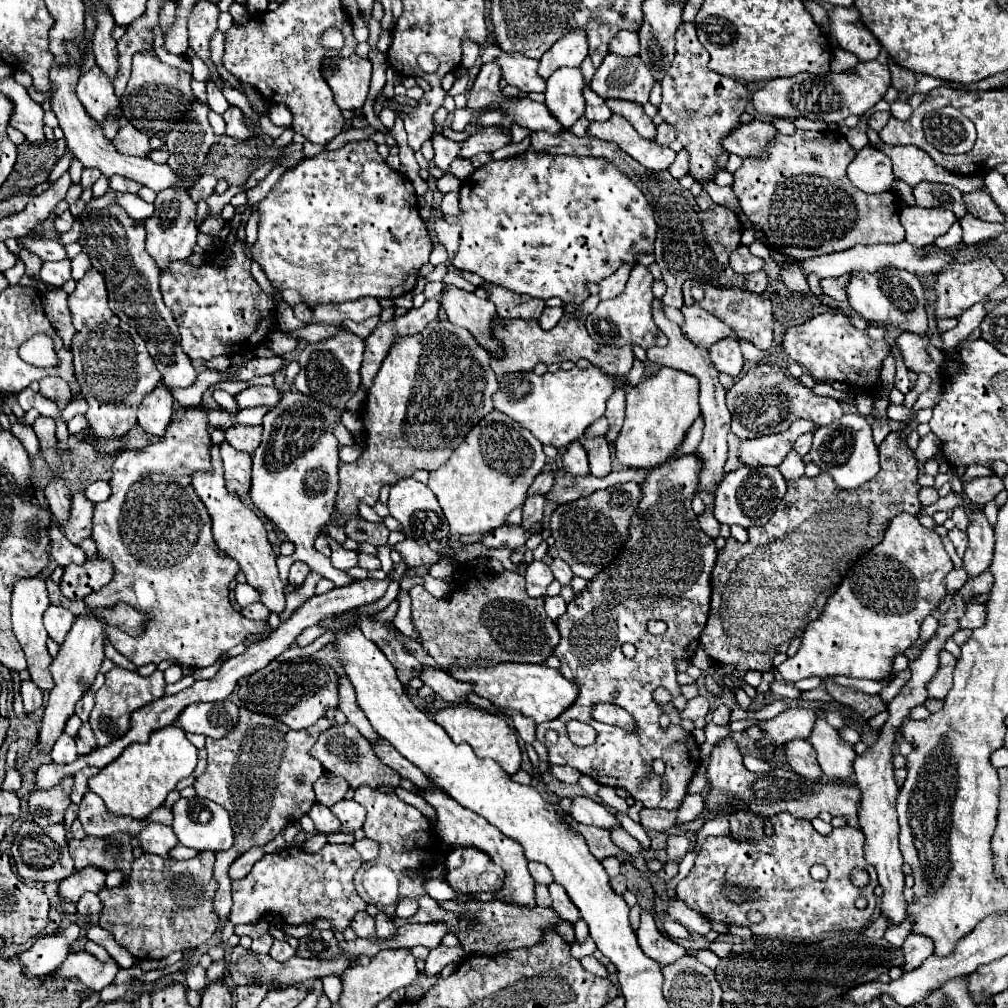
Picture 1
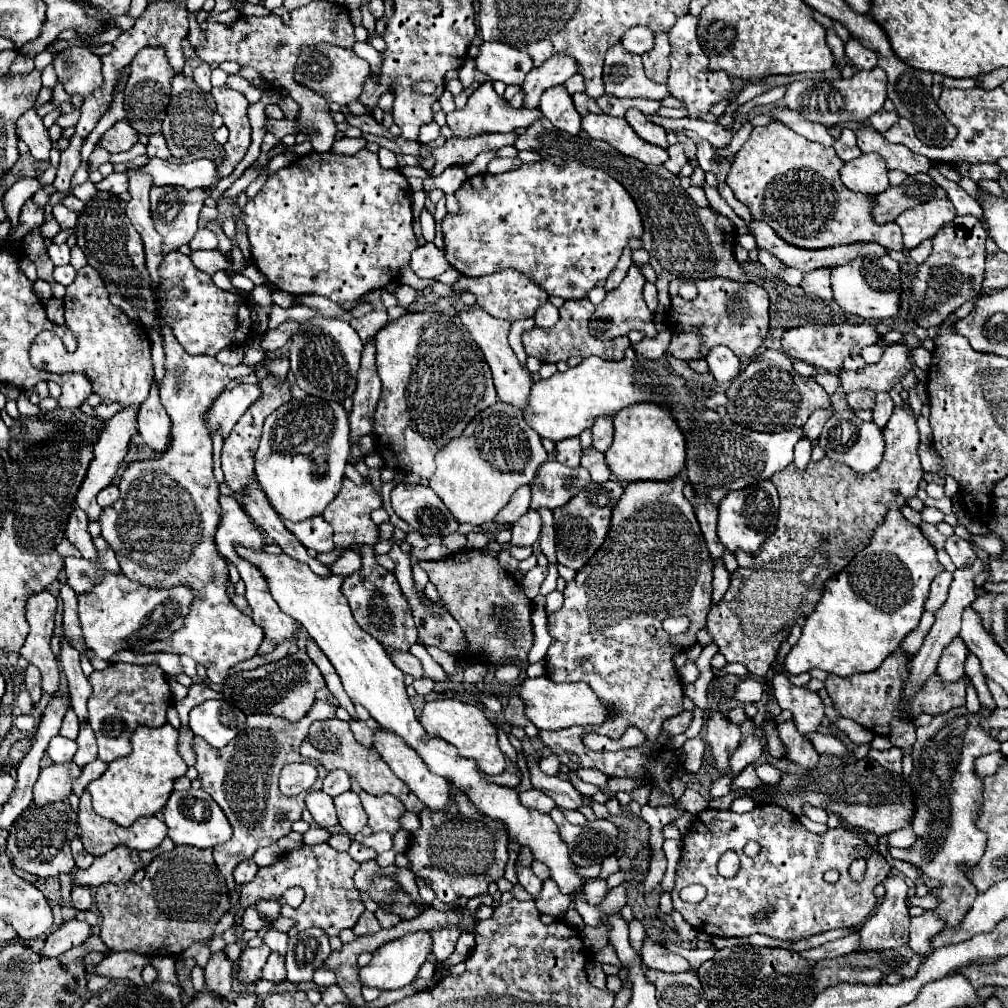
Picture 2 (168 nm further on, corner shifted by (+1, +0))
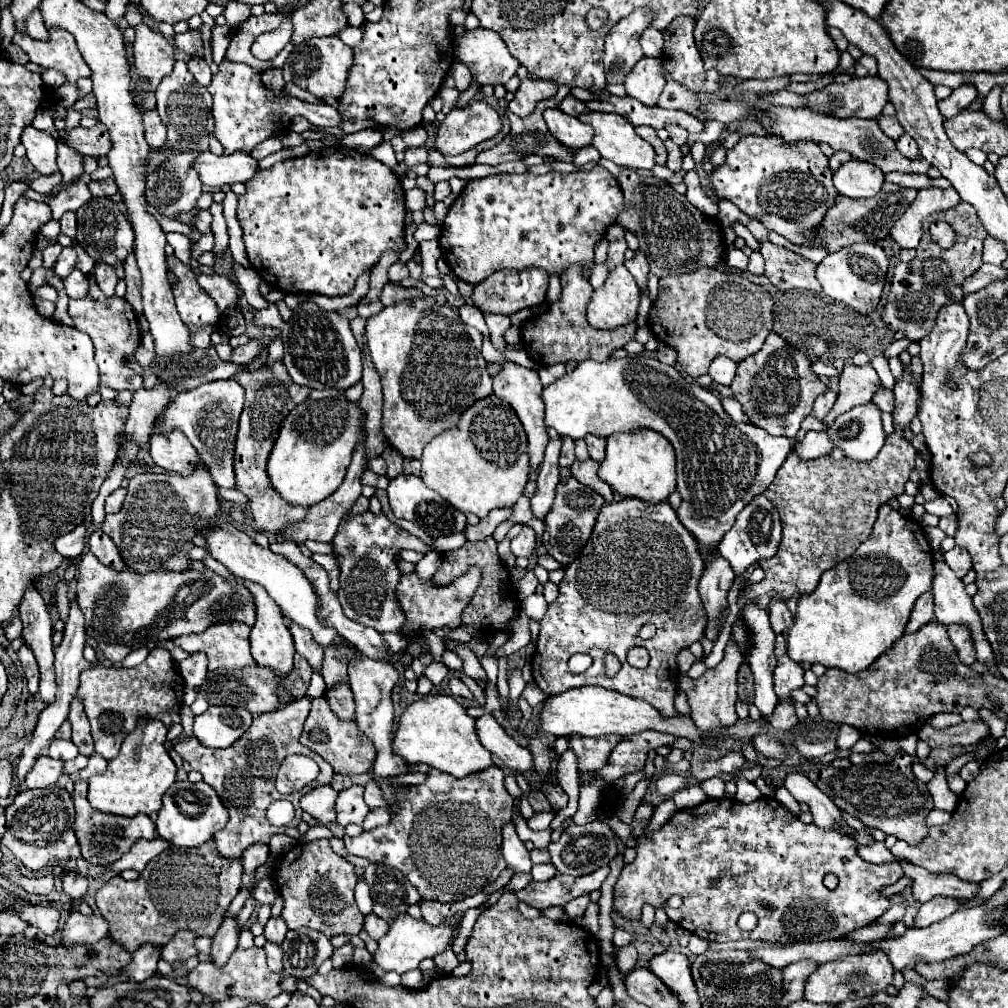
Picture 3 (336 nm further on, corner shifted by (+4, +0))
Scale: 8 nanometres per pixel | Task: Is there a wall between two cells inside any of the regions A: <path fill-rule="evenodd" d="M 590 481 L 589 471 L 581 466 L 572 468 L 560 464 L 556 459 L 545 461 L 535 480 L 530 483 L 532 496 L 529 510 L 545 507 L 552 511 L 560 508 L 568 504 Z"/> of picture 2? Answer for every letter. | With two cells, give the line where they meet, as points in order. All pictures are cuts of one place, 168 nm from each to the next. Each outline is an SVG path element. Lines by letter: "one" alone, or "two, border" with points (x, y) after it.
A: one

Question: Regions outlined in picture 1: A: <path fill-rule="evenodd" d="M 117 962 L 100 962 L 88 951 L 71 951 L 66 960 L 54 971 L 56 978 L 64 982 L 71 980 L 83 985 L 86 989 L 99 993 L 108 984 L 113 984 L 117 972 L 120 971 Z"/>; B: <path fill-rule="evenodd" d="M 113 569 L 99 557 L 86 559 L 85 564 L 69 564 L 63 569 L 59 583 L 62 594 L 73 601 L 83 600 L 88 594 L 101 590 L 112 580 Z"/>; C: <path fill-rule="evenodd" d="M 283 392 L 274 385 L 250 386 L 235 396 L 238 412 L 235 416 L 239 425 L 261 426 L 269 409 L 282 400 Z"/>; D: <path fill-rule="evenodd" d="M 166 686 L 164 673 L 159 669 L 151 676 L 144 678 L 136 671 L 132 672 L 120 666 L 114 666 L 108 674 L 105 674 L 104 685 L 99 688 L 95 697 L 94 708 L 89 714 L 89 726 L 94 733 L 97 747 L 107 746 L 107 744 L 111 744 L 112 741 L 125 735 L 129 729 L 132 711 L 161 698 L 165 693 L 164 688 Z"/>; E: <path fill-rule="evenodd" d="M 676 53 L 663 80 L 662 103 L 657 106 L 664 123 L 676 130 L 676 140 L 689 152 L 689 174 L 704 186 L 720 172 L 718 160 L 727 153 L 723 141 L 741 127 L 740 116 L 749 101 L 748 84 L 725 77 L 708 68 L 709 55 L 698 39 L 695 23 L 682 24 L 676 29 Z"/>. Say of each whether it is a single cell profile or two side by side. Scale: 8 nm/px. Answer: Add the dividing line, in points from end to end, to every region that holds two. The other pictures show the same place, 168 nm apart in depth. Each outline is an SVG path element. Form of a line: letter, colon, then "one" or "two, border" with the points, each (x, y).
A: one
B: one
C: two, border (269, 408), (256, 405), (242, 408), (238, 411)
D: one
E: one

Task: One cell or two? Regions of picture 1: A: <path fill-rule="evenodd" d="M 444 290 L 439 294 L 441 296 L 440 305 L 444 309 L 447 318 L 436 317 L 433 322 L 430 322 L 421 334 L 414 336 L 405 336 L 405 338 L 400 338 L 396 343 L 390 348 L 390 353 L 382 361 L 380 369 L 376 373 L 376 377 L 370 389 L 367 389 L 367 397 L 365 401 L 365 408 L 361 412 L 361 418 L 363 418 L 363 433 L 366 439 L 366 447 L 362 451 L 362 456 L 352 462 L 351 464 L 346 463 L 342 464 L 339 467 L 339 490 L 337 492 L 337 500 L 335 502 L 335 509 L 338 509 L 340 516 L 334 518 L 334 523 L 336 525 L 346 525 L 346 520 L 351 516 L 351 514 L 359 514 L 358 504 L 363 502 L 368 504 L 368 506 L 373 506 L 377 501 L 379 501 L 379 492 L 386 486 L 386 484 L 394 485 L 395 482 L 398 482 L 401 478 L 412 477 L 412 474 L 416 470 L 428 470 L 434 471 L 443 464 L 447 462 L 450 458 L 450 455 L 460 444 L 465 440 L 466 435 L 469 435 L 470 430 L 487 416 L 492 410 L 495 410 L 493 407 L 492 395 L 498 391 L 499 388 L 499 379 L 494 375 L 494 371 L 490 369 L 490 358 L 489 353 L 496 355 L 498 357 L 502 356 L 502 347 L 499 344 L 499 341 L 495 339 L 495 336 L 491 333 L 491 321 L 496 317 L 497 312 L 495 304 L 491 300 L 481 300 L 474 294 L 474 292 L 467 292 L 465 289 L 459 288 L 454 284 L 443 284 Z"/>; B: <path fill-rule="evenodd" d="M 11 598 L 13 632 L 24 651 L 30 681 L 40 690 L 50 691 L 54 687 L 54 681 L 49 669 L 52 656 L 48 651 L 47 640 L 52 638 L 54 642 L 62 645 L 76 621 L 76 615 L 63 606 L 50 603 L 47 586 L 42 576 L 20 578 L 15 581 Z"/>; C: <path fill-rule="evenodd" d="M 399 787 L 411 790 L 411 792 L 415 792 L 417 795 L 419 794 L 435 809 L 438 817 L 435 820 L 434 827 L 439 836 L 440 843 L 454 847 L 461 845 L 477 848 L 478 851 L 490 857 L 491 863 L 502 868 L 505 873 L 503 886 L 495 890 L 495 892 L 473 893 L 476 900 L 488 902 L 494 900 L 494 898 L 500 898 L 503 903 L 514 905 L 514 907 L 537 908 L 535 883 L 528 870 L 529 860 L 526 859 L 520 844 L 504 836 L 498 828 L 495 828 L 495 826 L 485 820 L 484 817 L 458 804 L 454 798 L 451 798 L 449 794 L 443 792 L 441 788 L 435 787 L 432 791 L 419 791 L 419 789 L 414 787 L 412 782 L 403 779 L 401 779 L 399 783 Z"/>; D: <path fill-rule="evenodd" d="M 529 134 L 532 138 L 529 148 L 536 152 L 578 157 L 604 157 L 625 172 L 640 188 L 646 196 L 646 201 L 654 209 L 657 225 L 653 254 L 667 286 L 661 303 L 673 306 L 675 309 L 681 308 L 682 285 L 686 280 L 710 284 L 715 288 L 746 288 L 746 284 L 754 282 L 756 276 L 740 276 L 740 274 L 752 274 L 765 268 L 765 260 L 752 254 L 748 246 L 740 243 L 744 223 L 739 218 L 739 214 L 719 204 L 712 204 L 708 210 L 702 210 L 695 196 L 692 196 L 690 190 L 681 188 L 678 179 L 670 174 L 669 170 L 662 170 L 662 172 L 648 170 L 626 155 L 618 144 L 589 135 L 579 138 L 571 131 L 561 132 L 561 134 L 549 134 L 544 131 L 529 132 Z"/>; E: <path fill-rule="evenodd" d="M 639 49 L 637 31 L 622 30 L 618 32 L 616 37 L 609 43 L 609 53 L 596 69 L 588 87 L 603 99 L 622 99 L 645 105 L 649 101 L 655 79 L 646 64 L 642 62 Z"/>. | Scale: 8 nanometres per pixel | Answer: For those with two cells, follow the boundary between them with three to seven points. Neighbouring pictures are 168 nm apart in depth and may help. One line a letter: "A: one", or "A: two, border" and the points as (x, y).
A: two, border (446, 319), (463, 327), (488, 353)
B: two, border (51, 603), (43, 611), (42, 615), (42, 622), (49, 637)
C: one
D: two, border (740, 244), (728, 256), (728, 264), (739, 274)
E: two, border (609, 53), (624, 55), (638, 55)

